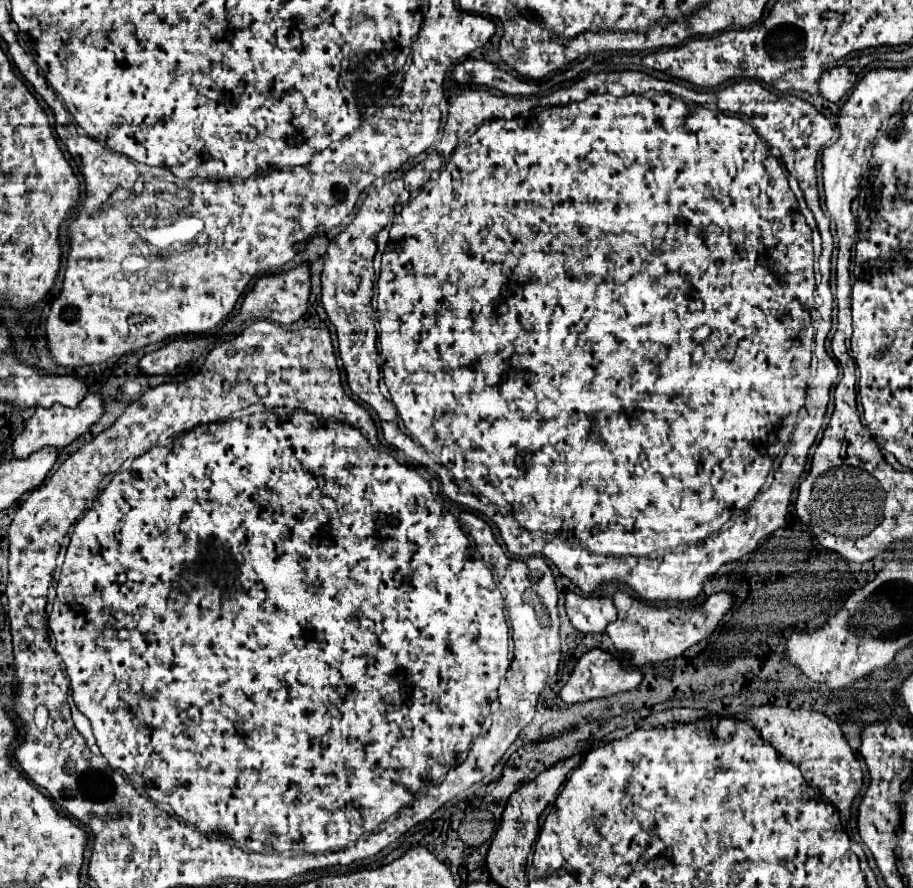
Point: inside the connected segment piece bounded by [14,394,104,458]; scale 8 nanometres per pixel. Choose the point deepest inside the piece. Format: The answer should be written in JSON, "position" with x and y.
{"position":[58,426]}

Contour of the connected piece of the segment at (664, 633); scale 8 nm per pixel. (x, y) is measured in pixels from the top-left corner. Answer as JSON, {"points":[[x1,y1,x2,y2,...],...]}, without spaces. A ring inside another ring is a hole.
{"points":[[618,590,614,594,614,604,618,608,618,620,608,624,606,632,612,638,616,650,632,654,632,666,664,662,664,660,680,656,690,646,712,636,712,632,718,628,724,614,730,612,734,602,736,602,734,592,716,592,716,594,708,596,704,603,697,604,697,607,666,606,666,608,658,608,652,604,646,604,628,592]]}

